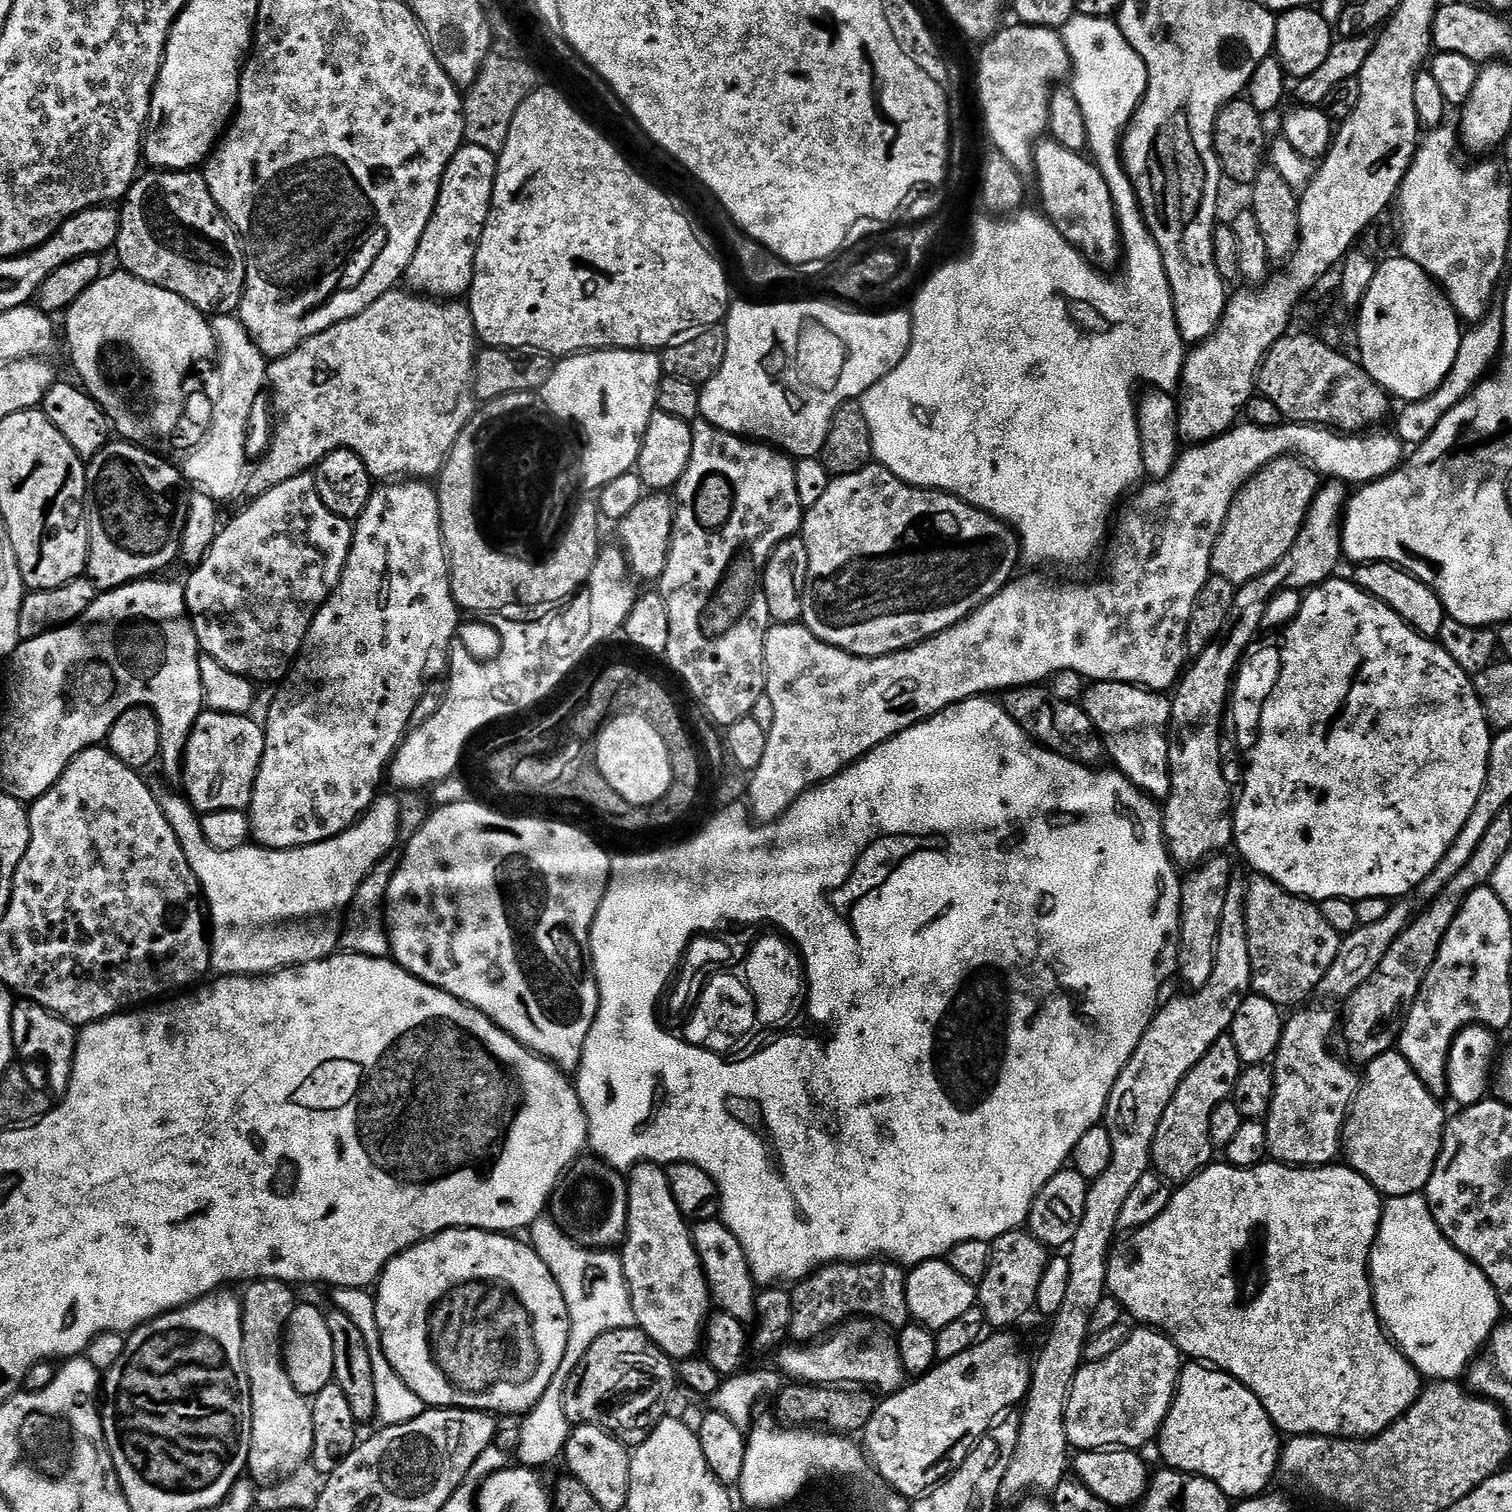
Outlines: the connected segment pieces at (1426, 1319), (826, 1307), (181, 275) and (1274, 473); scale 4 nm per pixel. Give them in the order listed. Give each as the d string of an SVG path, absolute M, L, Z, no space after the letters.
M1423 1195L1393 1196L1384 1204L1380 1232L1376 1235L1376 1245L1372 1247L1370 1275L1372 1299L1376 1301L1376 1313L1387 1335L1421 1377L1429 1381L1459 1381L1480 1355L1497 1324L1501 1323L1502 1305L1486 1274L1444 1237Z
M887 1258L826 1264L791 1289L792 1321L788 1327L791 1339L796 1342L819 1341L845 1320L853 1318L883 1318L893 1325L903 1326L910 1320L907 1285L905 1269Z
M196 170L146 172L132 185L122 204L120 233L114 249L115 255L120 255L119 267L132 276L162 286L162 290L170 290L170 294L178 294L178 298L186 298L186 302L205 314L235 313L244 297L248 258L240 233L214 202L207 179Z
M1289 454L1271 460L1237 492L1212 551L1212 572L1237 586L1256 580L1294 546L1322 483L1305 461Z

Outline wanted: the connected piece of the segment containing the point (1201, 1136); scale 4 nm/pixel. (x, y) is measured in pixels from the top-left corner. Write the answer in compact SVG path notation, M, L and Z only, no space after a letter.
M1225 1034L1216 1039L1214 1046L1210 1046L1207 1054L1192 1067L1190 1074L1186 1074L1158 1122L1152 1143L1152 1164L1165 1180L1179 1186L1193 1180L1201 1170L1213 1163L1210 1114L1214 1114L1214 1106L1231 1097L1241 1071L1238 1046L1234 1046L1231 1035Z

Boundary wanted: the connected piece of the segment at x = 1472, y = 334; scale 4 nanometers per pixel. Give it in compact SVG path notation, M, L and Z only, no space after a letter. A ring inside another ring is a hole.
M1498 310L1491 311L1484 321L1469 329L1460 340L1458 357L1450 374L1445 378L1443 385L1426 399L1409 401L1398 418L1397 436L1408 446L1424 444L1426 438L1437 428L1438 422L1460 400L1472 392L1473 388L1485 377L1491 369L1503 347L1503 313ZM1469 332L1469 333L1468 333Z

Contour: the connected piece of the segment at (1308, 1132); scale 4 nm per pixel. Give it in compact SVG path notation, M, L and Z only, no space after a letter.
M1301 1007L1287 1017L1274 1057L1276 1085L1266 1117L1268 1156L1298 1168L1328 1166L1342 1152L1344 1124L1352 1101L1360 1090L1361 1077L1343 1055L1336 1053L1338 1016L1328 1008Z

